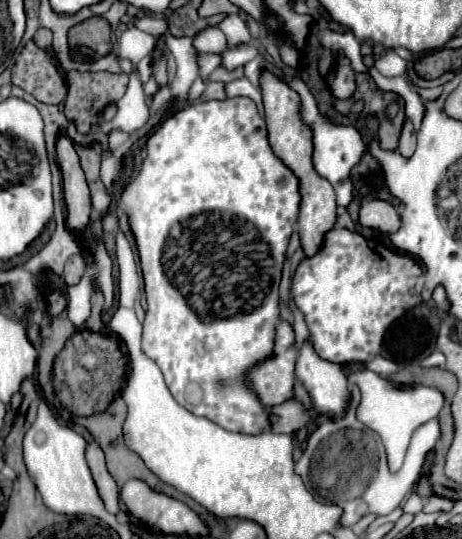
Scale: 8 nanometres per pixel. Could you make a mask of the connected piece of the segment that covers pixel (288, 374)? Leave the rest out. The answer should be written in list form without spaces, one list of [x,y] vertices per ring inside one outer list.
[[[282,320],[276,328],[274,354],[248,374],[266,406],[276,406],[292,396],[296,356],[298,348],[294,346],[294,330]]]

